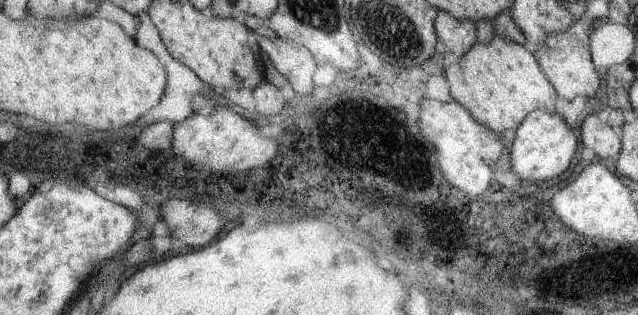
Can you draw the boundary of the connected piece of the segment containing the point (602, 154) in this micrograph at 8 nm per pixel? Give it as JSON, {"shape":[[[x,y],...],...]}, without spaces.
{"shape":[[[588,114],[583,118],[579,140],[584,147],[591,148],[601,160],[615,156],[622,148],[618,131],[601,121],[596,114]]]}

